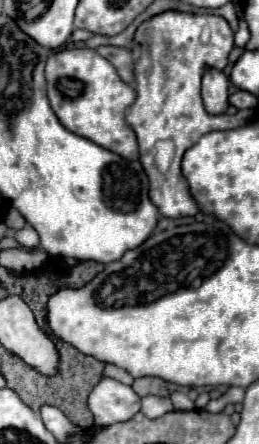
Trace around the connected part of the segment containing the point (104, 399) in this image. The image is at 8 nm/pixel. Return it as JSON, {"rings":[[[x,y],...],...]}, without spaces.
{"rings":[[[102,378],[88,396],[88,408],[94,414],[94,428],[112,426],[134,418],[140,410],[138,394],[112,378]]]}

